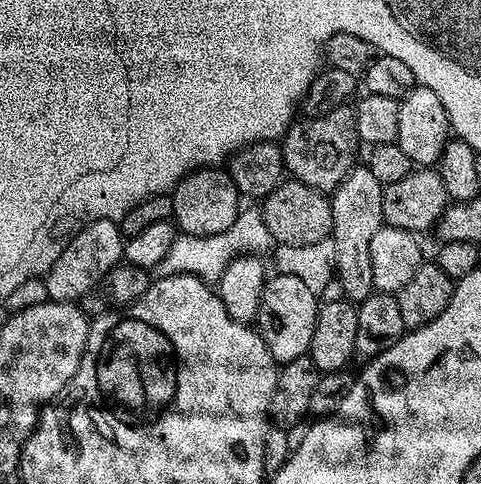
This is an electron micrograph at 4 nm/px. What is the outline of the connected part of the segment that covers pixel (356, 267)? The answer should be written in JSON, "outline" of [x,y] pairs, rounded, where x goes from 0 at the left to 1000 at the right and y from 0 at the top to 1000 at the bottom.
{"outline":[[[740,341],[721,364],[705,376],[686,405],[692,432],[692,473],[688,492],[699,506],[696,568],[715,593],[723,620],[753,622],[765,618],[780,601],[775,589],[775,539],[767,539],[767,506],[784,473],[800,467],[792,440],[792,407],[798,384],[767,357],[761,341]]]}

